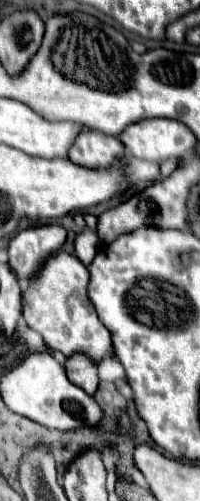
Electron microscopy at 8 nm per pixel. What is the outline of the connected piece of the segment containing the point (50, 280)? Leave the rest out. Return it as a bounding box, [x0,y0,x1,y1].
[23,251,113,361]

